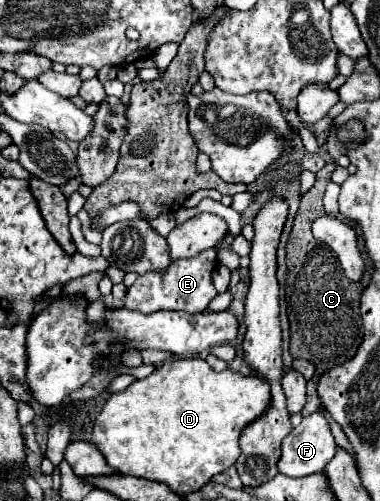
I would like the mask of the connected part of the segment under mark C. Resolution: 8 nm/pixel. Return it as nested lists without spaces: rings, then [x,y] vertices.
[[[328,163],[316,173],[314,187],[300,199],[300,209],[294,219],[290,239],[286,243],[286,311],[290,321],[290,355],[298,359],[308,359],[316,365],[314,377],[307,382],[307,400],[302,415],[318,411],[320,399],[316,395],[316,387],[320,377],[346,359],[352,359],[364,337],[360,317],[360,295],[364,291],[364,285],[350,283],[342,275],[342,267],[338,267],[338,259],[334,259],[332,251],[324,243],[318,243],[318,239],[314,239],[310,231],[314,219],[324,215],[322,197],[334,169],[336,165]]]

